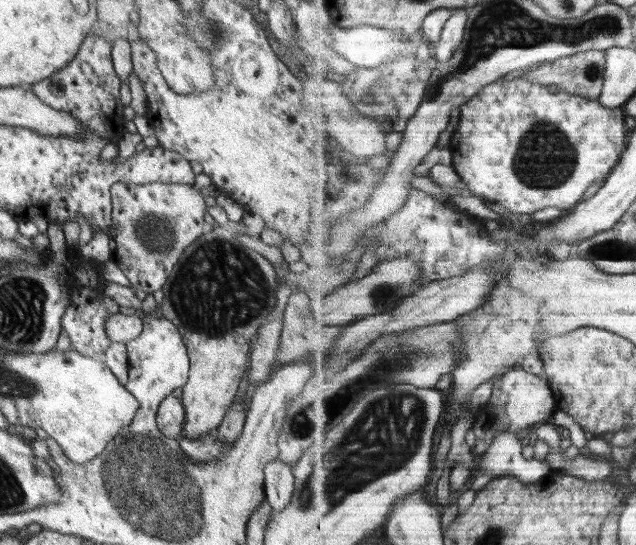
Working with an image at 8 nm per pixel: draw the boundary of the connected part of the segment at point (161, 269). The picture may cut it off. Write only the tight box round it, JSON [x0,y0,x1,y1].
[107,182,208,295]

